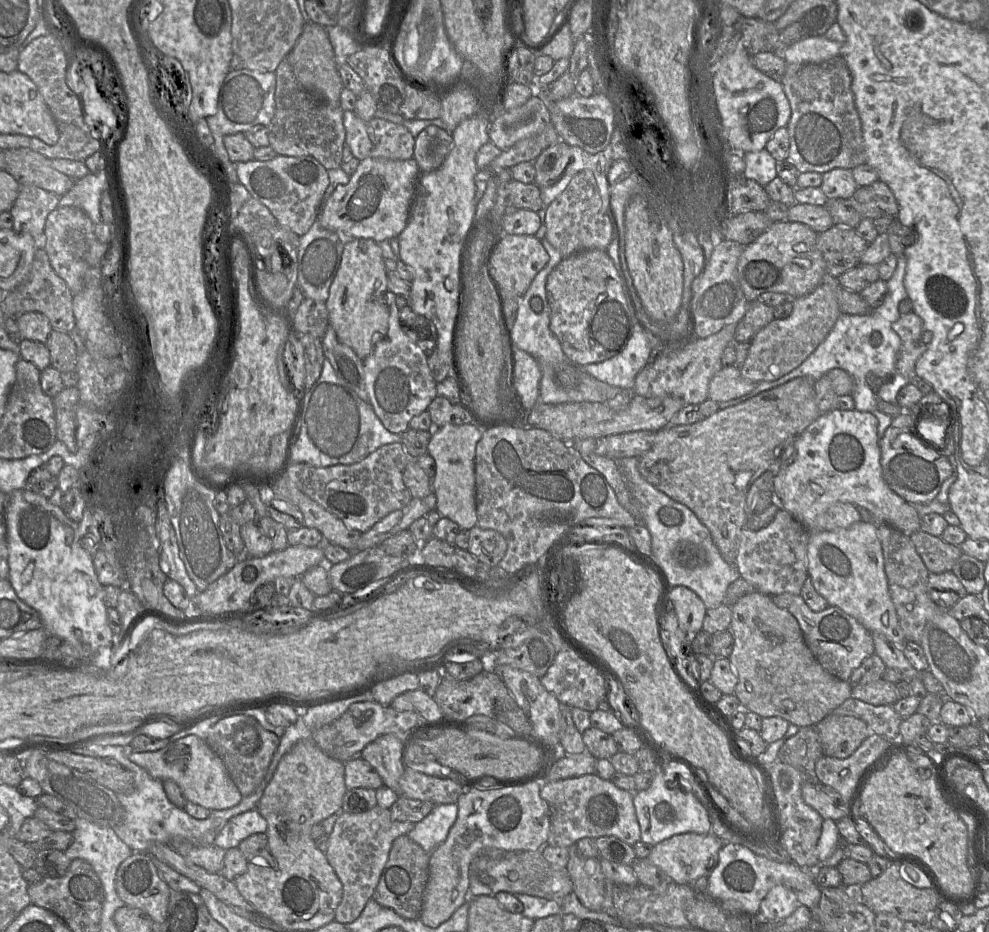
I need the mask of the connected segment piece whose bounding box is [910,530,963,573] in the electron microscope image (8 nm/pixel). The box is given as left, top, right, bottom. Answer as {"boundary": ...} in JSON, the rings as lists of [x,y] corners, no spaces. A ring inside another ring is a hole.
{"boundary":[[[921,530],[912,534],[910,539],[929,573],[952,571],[963,553],[959,546],[947,543],[941,537]]]}

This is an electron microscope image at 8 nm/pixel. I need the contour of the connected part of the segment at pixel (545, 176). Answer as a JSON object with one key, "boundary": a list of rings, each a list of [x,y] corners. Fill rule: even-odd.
{"boundary":[[[564,141],[543,150],[533,161],[535,169],[534,183],[544,189],[553,186],[563,176],[571,161],[571,148]]]}

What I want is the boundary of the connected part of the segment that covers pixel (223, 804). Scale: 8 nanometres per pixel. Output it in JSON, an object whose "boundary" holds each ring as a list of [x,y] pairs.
{"boundary":[[[189,735],[166,747],[151,752],[134,752],[130,745],[125,747],[125,755],[138,766],[145,769],[153,778],[174,781],[181,789],[185,799],[212,810],[231,808],[240,803],[242,795],[230,778],[221,758],[210,748],[205,740]]]}

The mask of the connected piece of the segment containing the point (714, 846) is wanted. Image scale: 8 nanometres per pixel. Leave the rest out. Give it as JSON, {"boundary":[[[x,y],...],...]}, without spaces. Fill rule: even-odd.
{"boundary":[[[684,833],[674,835],[653,846],[647,859],[660,868],[674,883],[691,885],[702,876],[709,876],[718,863],[718,852],[724,842],[713,835]]]}

